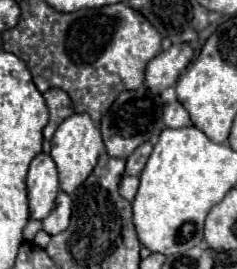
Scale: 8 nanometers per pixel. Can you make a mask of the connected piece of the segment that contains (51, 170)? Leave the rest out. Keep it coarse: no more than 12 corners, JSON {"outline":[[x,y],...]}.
{"outline":[[50,155],[32,159],[28,177],[30,217],[50,215],[58,171]]}

